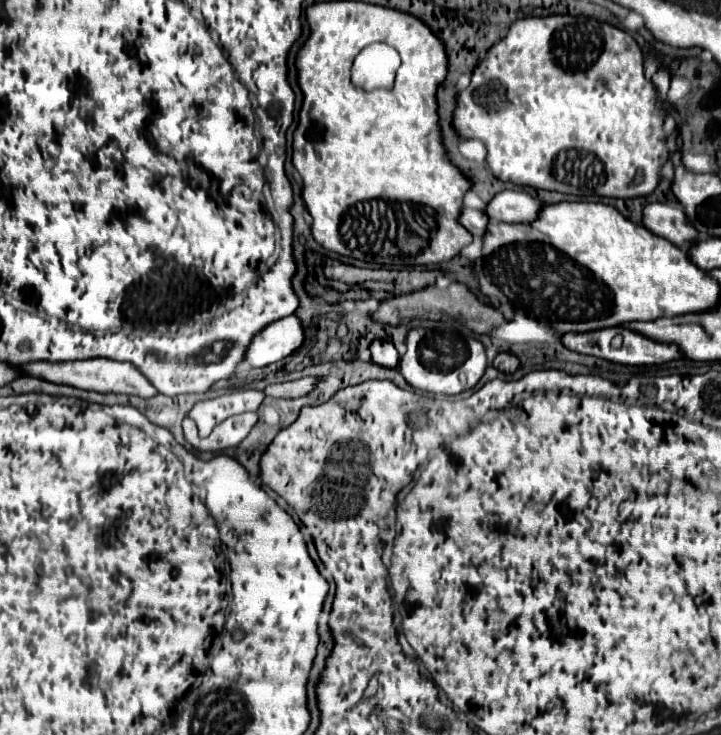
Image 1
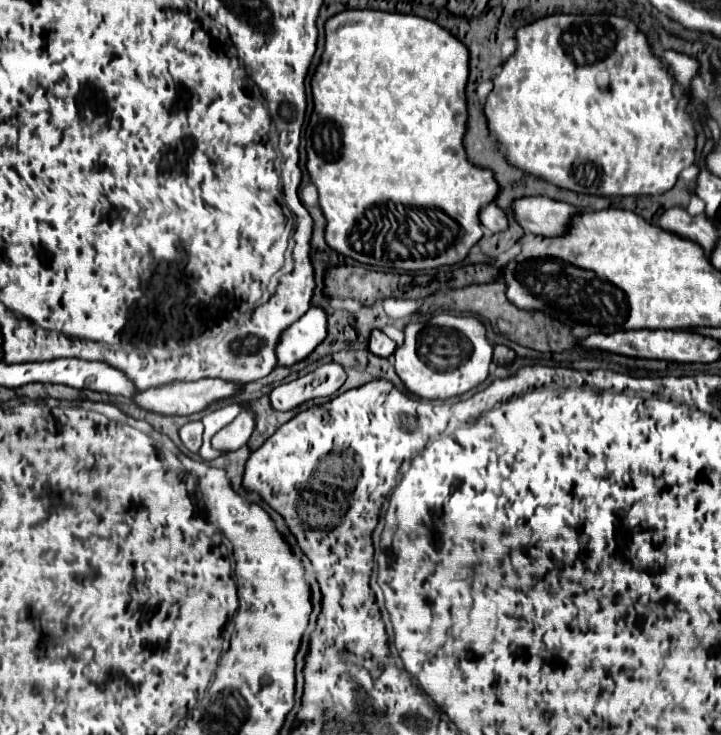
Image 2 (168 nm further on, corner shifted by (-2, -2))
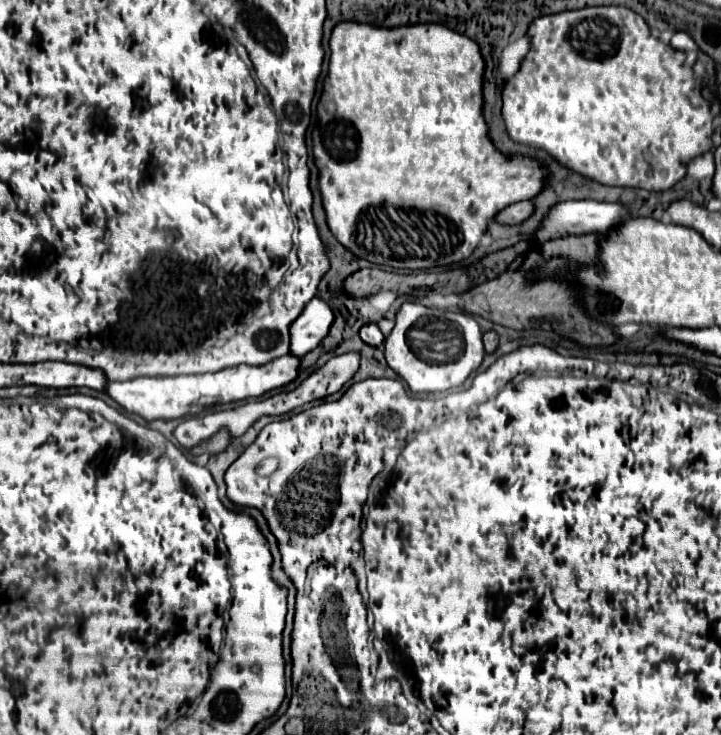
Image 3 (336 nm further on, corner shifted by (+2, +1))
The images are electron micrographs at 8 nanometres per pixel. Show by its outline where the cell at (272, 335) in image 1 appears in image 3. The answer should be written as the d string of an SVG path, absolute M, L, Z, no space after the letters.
M313 297L313 301L309 301L309 305L303 309L301 317L297 317L297 321L293 323L291 353L303 357L313 351L327 337L333 319L335 315L331 307L323 299Z

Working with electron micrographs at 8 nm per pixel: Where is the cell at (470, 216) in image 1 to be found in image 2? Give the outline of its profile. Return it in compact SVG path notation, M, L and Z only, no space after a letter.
M493 202L487 204L487 206L483 206L483 210L481 210L481 214L479 214L479 222L481 222L481 226L485 226L491 234L503 232L503 230L507 228L507 218L505 218L503 210L497 208Z

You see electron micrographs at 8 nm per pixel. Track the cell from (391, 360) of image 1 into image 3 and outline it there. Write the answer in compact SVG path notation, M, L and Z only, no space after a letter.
M369 323L365 327L361 327L361 339L373 347L381 347L385 341L385 335L381 333L381 329L375 323Z

